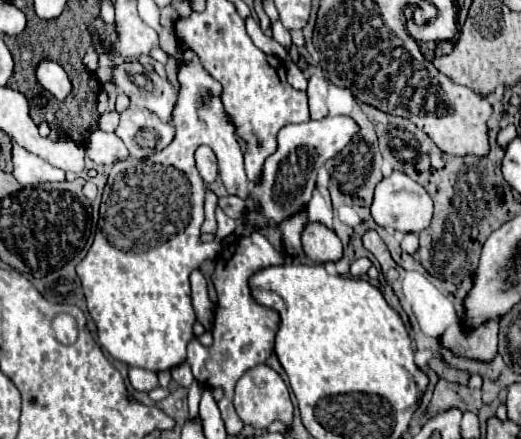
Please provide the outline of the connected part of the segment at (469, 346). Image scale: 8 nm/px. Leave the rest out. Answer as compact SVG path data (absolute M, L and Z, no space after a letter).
M458 320L452 328L444 330L444 334L440 336L440 346L448 348L454 356L480 360L484 364L494 360L496 344L498 344L498 322L496 320L486 322L484 326L472 332L464 332Z

